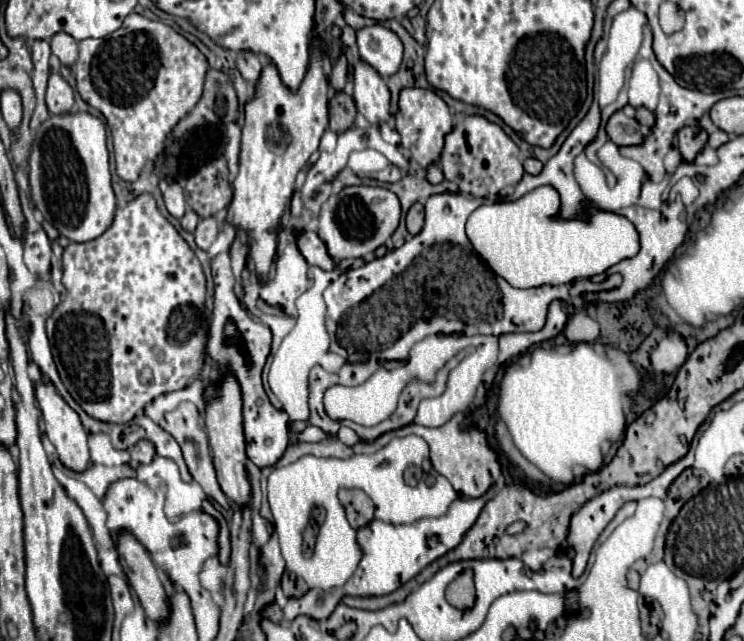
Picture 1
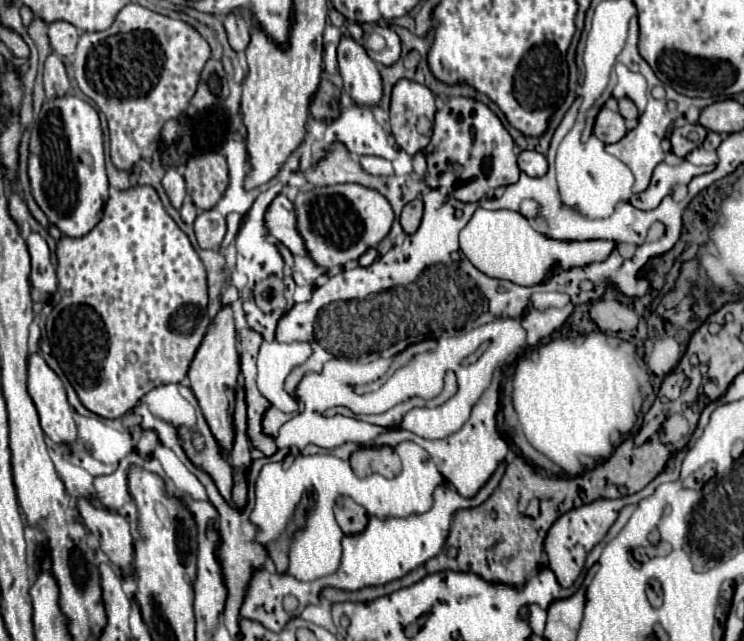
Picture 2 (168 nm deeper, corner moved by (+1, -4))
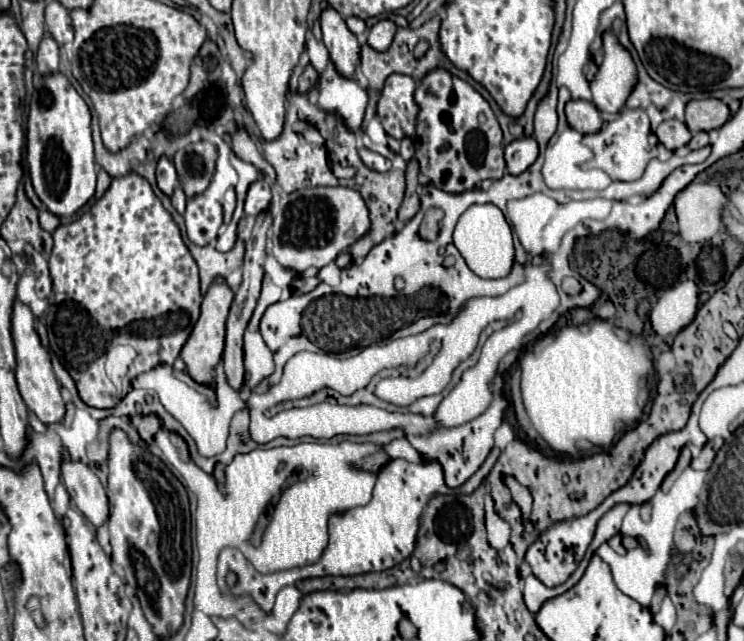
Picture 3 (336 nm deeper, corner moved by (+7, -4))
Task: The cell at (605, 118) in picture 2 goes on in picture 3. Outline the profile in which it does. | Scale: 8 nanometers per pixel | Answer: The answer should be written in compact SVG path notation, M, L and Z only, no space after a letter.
M570 101L566 105L566 115L568 115L568 123L572 129L580 131L582 135L590 135L590 133L598 133L604 125L604 119L598 111L598 107L590 101Z

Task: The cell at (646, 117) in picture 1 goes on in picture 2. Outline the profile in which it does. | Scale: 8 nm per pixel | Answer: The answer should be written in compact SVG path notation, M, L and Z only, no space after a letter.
M618 99L618 111L624 119L638 119L638 111L636 111L636 105L630 101L630 99Z

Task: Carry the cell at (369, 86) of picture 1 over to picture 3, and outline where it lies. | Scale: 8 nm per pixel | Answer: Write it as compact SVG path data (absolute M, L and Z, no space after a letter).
M324 9L320 15L324 45L330 53L330 61L342 77L354 79L356 67L360 65L360 45L354 33L346 27L344 19L332 11Z

